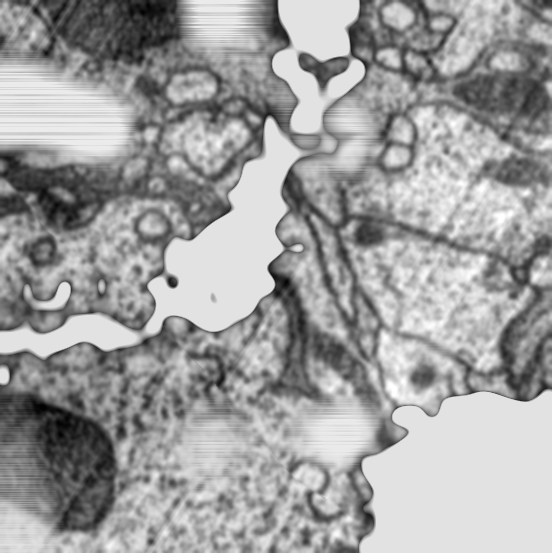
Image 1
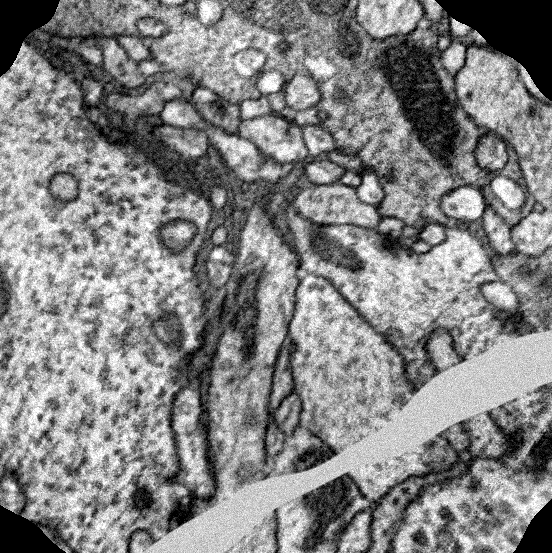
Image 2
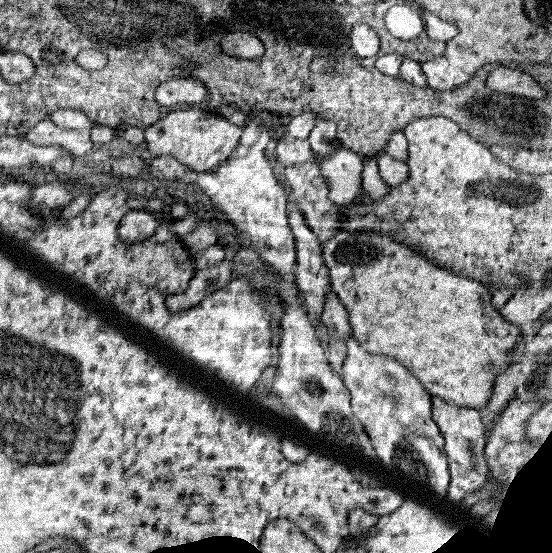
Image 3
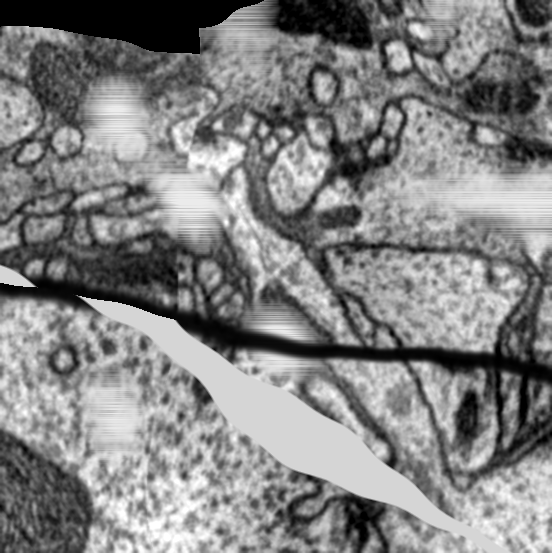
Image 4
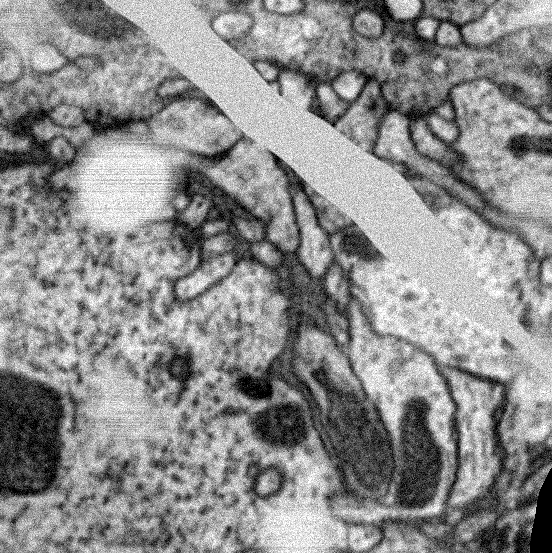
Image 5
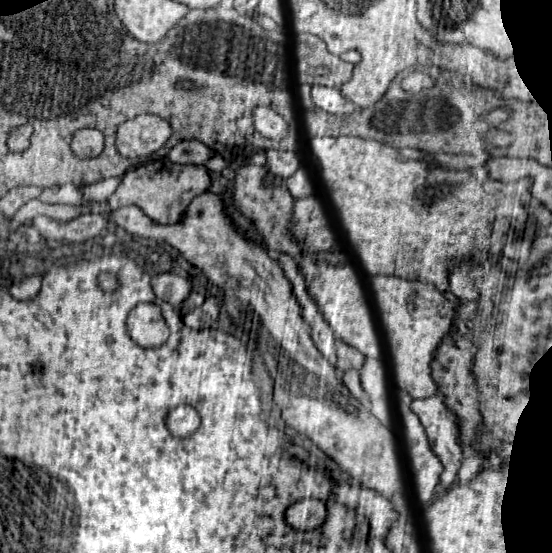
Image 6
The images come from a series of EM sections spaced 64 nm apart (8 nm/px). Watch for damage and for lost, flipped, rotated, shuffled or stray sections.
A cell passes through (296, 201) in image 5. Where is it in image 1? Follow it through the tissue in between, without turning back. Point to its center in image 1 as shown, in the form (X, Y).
(340, 278)

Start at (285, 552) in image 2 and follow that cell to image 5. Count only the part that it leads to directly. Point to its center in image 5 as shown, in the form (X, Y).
(414, 402)

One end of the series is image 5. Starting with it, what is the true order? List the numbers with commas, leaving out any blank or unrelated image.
5, 3, 1, 6, 4, 2

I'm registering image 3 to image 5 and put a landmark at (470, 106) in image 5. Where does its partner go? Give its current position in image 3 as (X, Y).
(428, 148)

